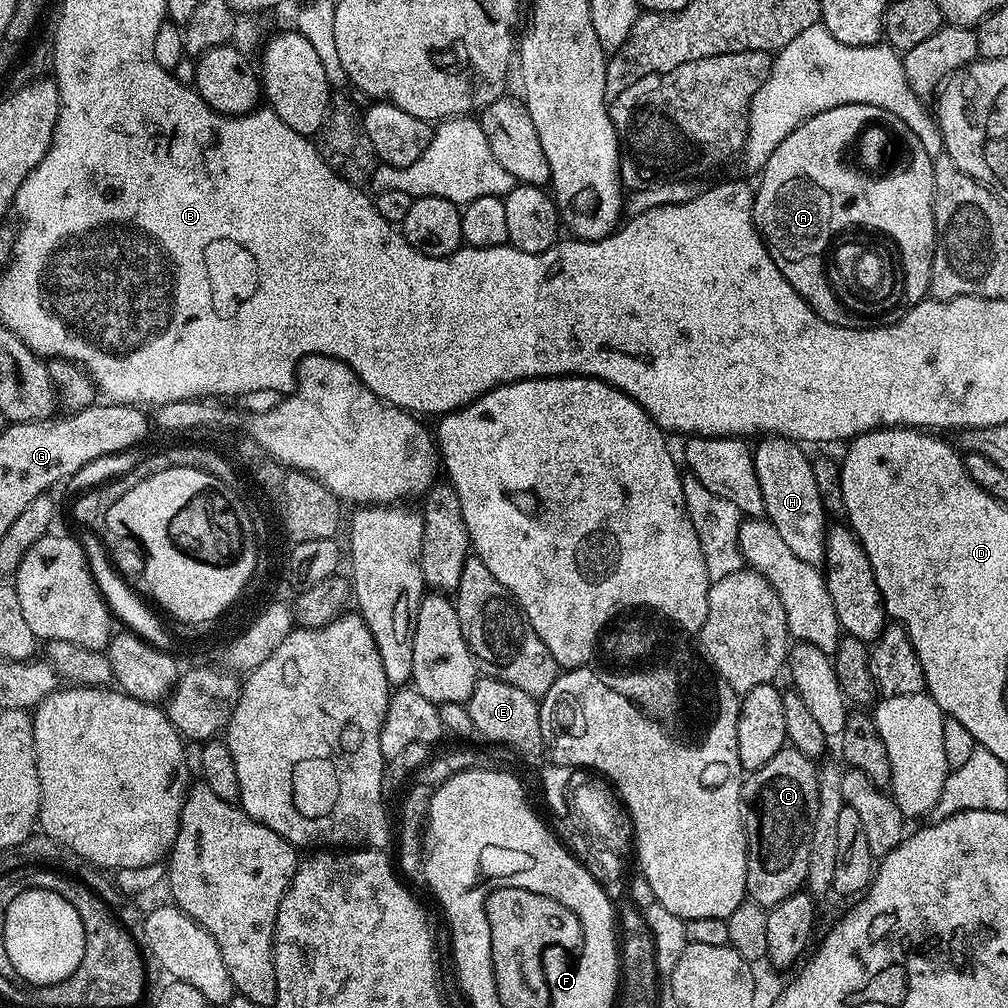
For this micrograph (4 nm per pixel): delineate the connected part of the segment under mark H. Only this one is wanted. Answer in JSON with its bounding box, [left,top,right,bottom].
[752,435,824,565]

